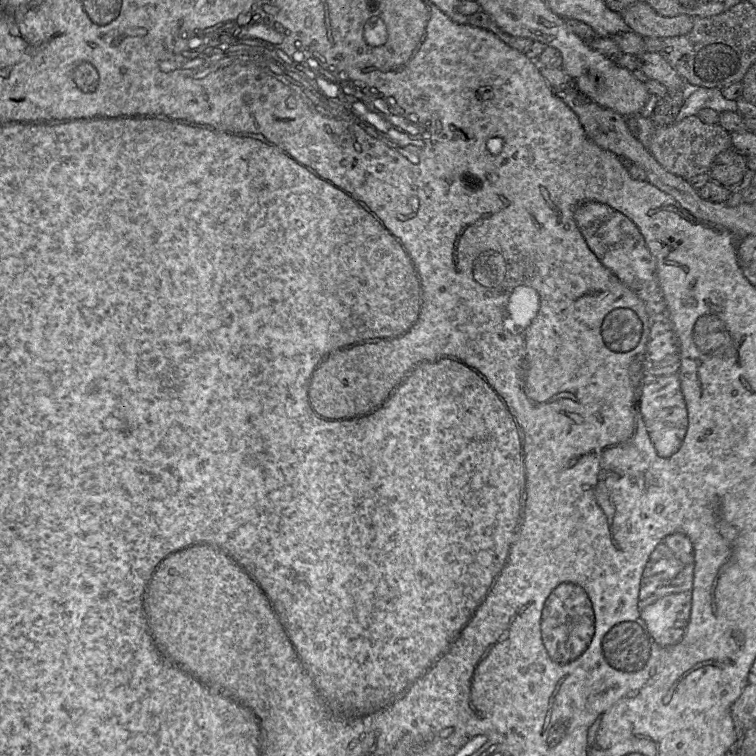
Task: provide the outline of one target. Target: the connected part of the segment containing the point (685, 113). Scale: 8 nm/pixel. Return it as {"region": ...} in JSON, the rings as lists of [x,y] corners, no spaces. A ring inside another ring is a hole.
{"region":[[[692,88],[689,89],[683,106],[681,107],[675,122],[680,122],[689,116],[695,116],[704,108],[710,108],[717,113],[725,111],[737,111],[737,103],[727,100],[722,96],[718,88]]]}

